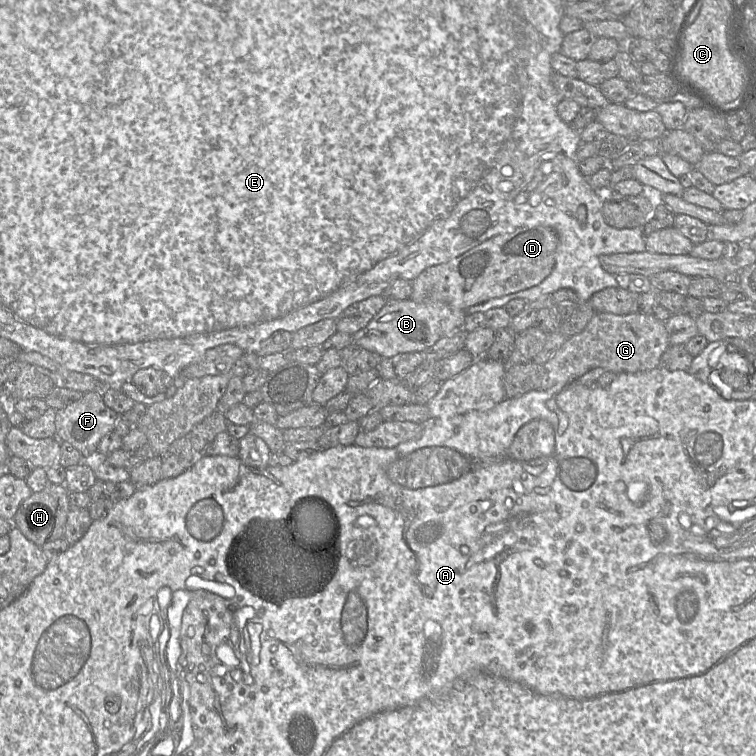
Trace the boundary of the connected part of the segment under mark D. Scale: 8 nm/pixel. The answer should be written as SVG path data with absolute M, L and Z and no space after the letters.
M543 225L522 226L500 234L447 262L423 270L414 280L411 300L444 302L468 309L492 298L513 294L539 285L555 266L559 237L554 228Z

